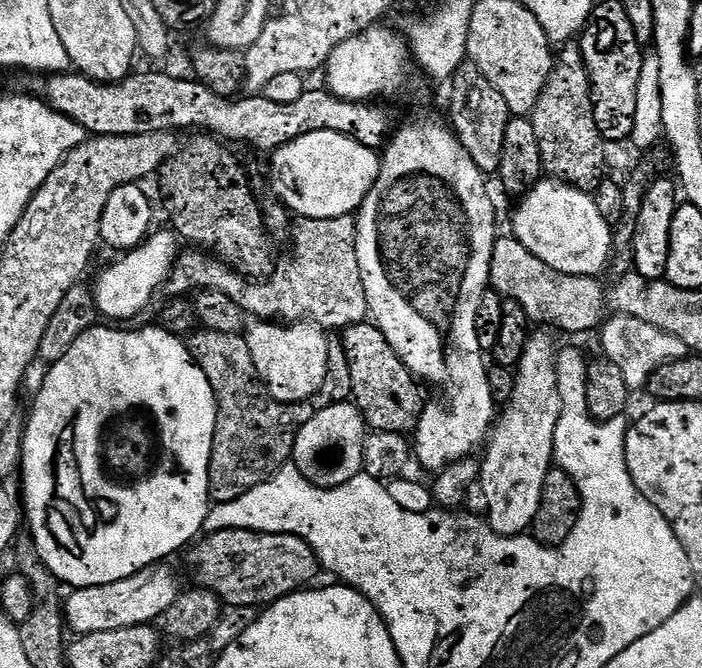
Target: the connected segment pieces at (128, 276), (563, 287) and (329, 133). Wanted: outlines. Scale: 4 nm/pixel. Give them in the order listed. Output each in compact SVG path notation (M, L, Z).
M153 231L139 248L125 251L117 264L112 264L96 280L94 299L96 310L101 317L109 316L109 321L132 320L163 289L172 267L176 265L176 257L182 244L175 232Z
M501 235L494 246L488 275L491 287L504 299L513 299L522 306L529 321L553 324L564 332L592 332L601 327L605 319L604 292L600 280L594 276L571 276L546 266L542 258L534 258L522 242L511 235Z
M318 130L310 134L302 134L302 138L294 138L286 146L271 153L272 169L268 176L272 179L271 195L279 200L289 213L305 220L321 220L322 218L342 218L351 216L364 205L364 199L370 194L374 182L380 173L381 153L374 148L362 146L362 142L354 142L346 134L334 134L334 130Z

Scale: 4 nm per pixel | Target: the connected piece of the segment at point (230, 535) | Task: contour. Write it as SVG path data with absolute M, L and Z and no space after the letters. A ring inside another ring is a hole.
M241 528L212 530L188 554L192 576L196 579L193 581L213 592L228 608L263 609L291 592L307 589L316 572L321 571L316 551L289 532L251 532Z

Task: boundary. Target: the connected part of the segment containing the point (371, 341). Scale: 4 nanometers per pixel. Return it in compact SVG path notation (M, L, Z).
M372 322L355 324L343 329L342 339L344 349L348 351L350 396L357 410L364 415L365 425L377 432L415 433L426 400L420 397L421 385L417 377L400 361L382 330Z

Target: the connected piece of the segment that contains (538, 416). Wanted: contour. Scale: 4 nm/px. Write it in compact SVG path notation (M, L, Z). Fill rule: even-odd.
M533 335L529 339L524 356L515 369L514 394L503 405L498 423L486 446L488 453L482 456L478 488L484 491L484 504L488 507L486 523L498 536L522 536L531 529L538 514L538 502L542 502L542 486L546 482L546 474L554 466L554 430L560 417L560 395L556 381L557 355L557 345L552 345L550 337Z

